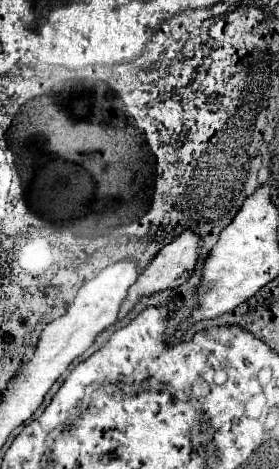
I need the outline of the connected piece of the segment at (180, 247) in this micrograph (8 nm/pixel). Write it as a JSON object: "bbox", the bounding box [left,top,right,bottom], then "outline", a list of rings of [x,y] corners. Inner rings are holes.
{"bbox":[119,230,201,320],"outline":[[[191,230],[183,232],[183,234],[181,234],[179,238],[175,238],[171,244],[167,244],[167,246],[165,246],[165,248],[163,248],[163,250],[161,250],[161,252],[147,264],[147,268],[139,274],[137,282],[129,288],[129,294],[125,296],[125,302],[121,304],[119,320],[125,318],[125,316],[133,310],[133,306],[135,306],[143,296],[157,294],[157,292],[165,290],[165,288],[173,290],[173,288],[181,286],[185,280],[189,280],[189,276],[191,276],[191,272],[193,272],[193,268],[195,268],[195,264],[197,264],[199,244],[201,244],[201,238],[199,238],[197,234],[193,234]]]}

